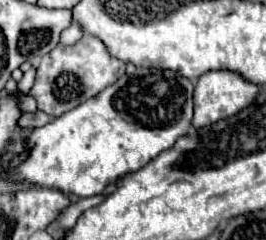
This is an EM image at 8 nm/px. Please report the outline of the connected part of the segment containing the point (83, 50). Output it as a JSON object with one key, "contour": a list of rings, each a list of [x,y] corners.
{"contour":[[[84,35],[76,45],[72,45],[72,47],[58,45],[54,51],[50,51],[48,55],[42,57],[30,95],[36,99],[40,111],[44,111],[52,117],[60,117],[62,113],[66,113],[66,111],[82,105],[90,97],[98,95],[108,85],[116,83],[124,73],[126,73],[124,61],[112,57],[108,53],[106,45],[98,37]]]}

